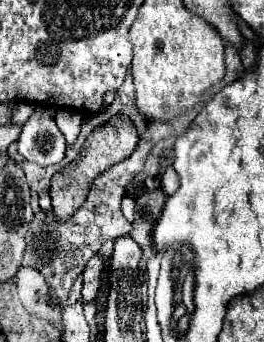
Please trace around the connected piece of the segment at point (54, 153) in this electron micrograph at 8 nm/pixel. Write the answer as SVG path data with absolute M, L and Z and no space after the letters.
M37 108L19 136L19 152L39 166L59 164L65 158L65 138L45 108Z

